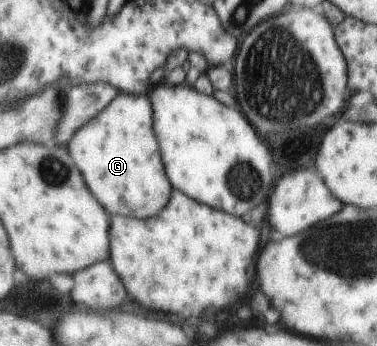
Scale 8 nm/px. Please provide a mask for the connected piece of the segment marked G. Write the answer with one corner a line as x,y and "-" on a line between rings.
121,92
97,118
75,133
71,145
67,147
73,159
77,161
79,169
83,171
85,179
89,179
89,187
97,191
97,199
101,199
101,203
109,207
111,215
129,215
147,219
161,213
161,209
166,209
169,201
172,201
175,187
167,175
161,143
153,129
155,115
156,111
149,94

